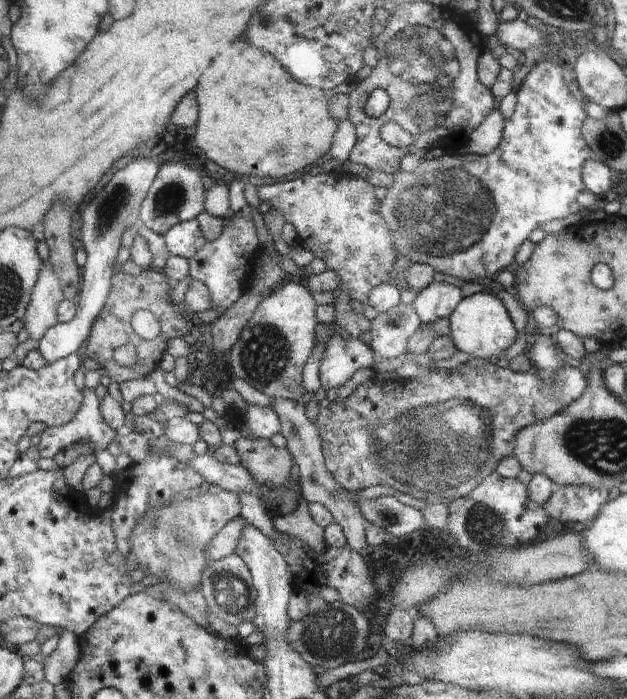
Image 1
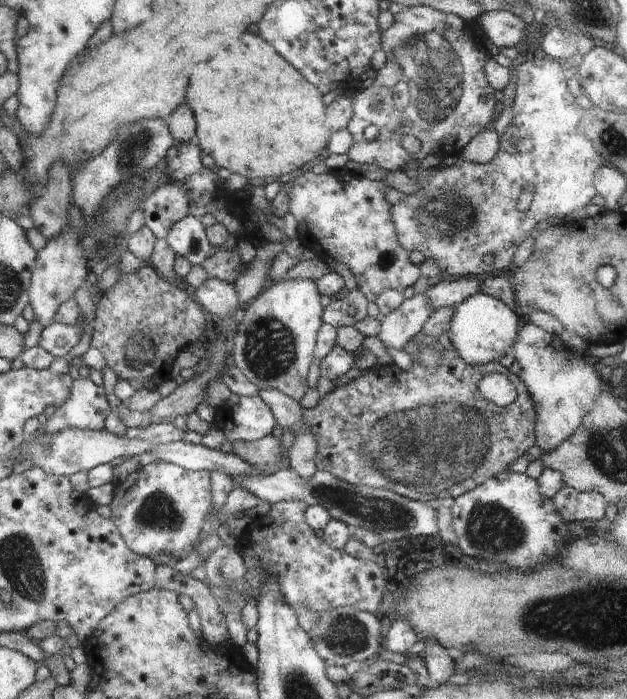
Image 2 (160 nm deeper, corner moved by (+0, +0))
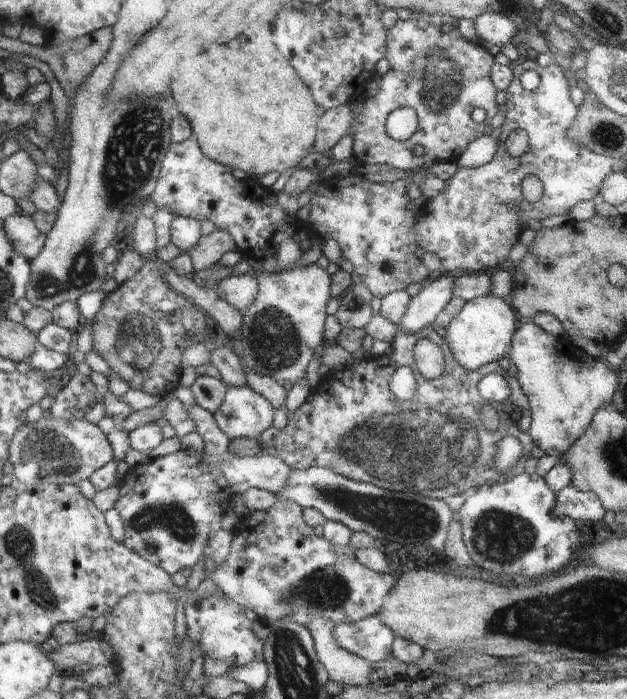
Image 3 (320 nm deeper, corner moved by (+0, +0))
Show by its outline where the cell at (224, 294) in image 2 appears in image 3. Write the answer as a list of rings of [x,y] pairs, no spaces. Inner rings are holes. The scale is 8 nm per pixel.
[[[252,273],[228,276],[219,282],[219,295],[241,312],[252,304],[257,290],[257,278]]]

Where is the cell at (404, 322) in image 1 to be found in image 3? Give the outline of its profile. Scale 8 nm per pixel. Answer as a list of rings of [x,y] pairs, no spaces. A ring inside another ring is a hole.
[[[436,276],[432,283],[423,287],[417,296],[411,298],[408,308],[399,322],[400,329],[416,332],[432,325],[438,314],[453,297],[453,276]]]

